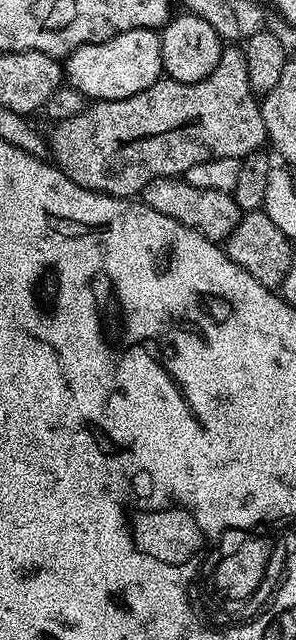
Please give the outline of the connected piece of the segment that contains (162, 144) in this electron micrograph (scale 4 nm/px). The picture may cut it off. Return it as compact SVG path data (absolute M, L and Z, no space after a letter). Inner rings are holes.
M223 47L216 70L200 82L176 82L160 78L148 90L132 94L132 98L100 100L89 103L83 112L67 120L59 120L48 132L48 152L53 163L66 173L72 182L93 192L107 192L109 196L134 198L142 193L152 178L181 177L200 162L216 158L236 158L265 149L268 144L259 97L248 82L248 62L241 47Z

